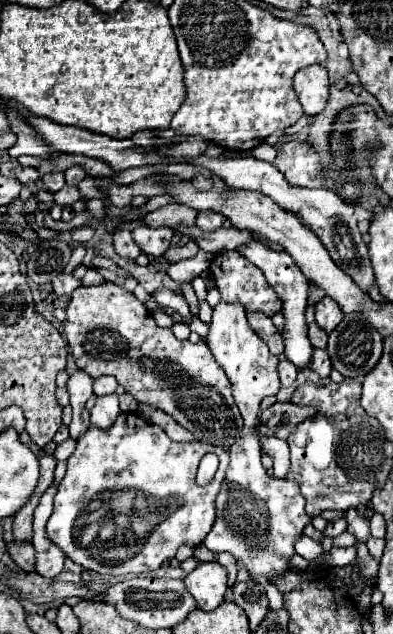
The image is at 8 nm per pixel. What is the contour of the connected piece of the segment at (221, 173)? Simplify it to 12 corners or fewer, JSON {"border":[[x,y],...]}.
{"border":[[255,157],[191,159],[291,211],[367,293],[375,283],[353,205],[293,187]]}

